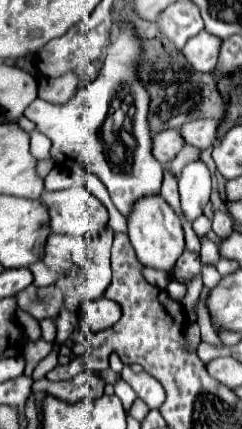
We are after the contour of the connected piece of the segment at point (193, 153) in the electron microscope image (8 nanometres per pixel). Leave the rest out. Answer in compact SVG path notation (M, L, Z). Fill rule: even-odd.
M190 146L190 148L182 148L180 152L178 152L178 156L172 160L172 162L168 162L168 170L178 178L178 174L180 174L180 170L188 164L188 162L192 162L192 160L198 160L200 158L200 150L198 148L194 148L194 146Z

